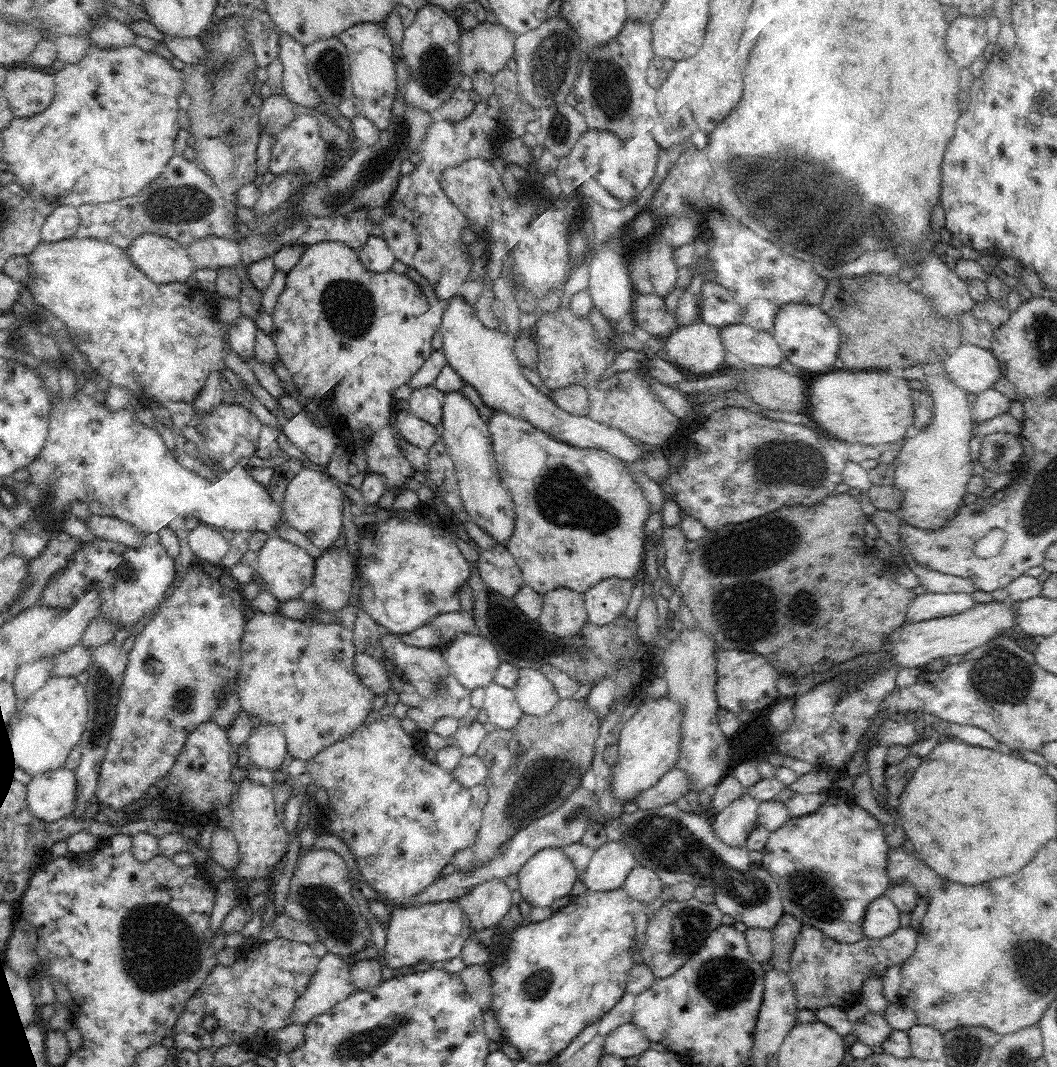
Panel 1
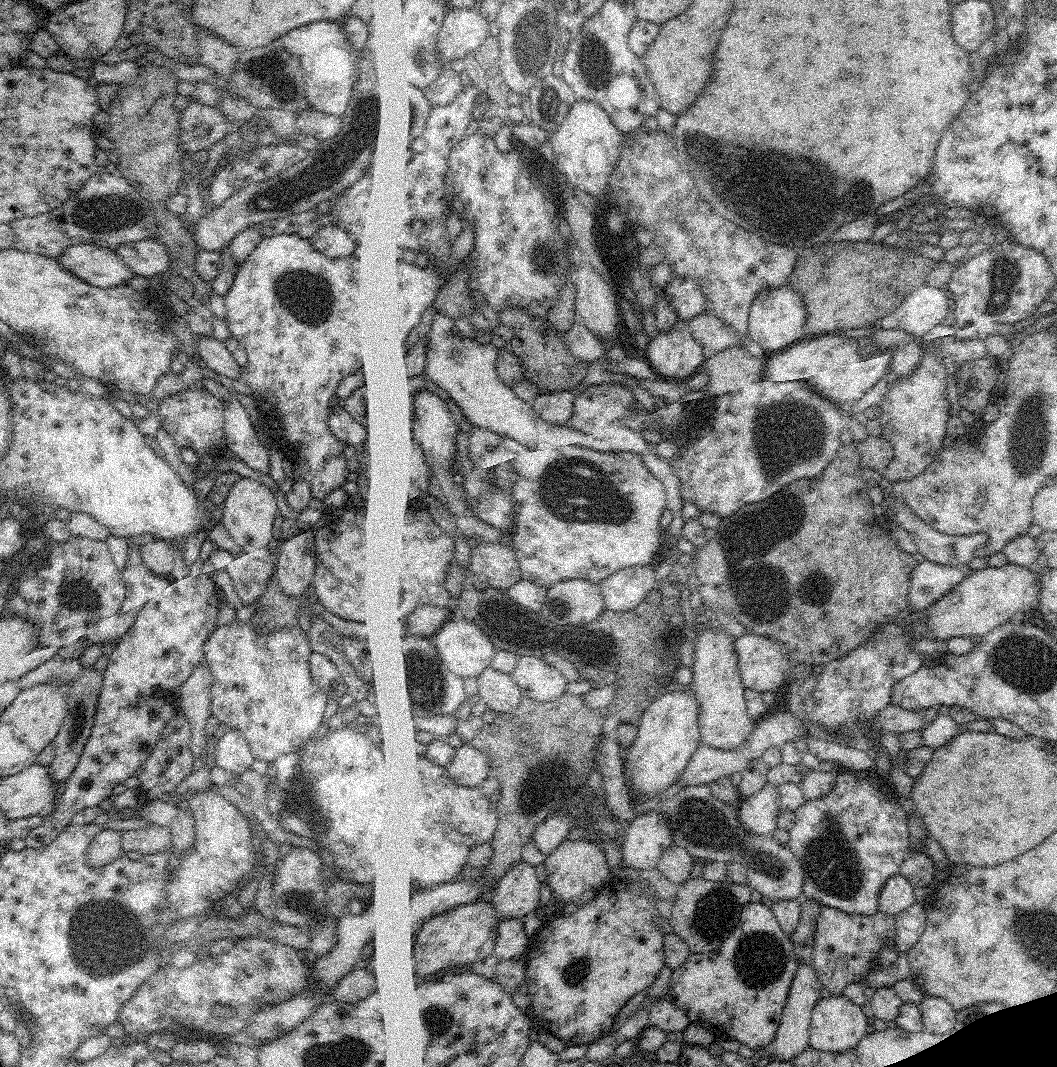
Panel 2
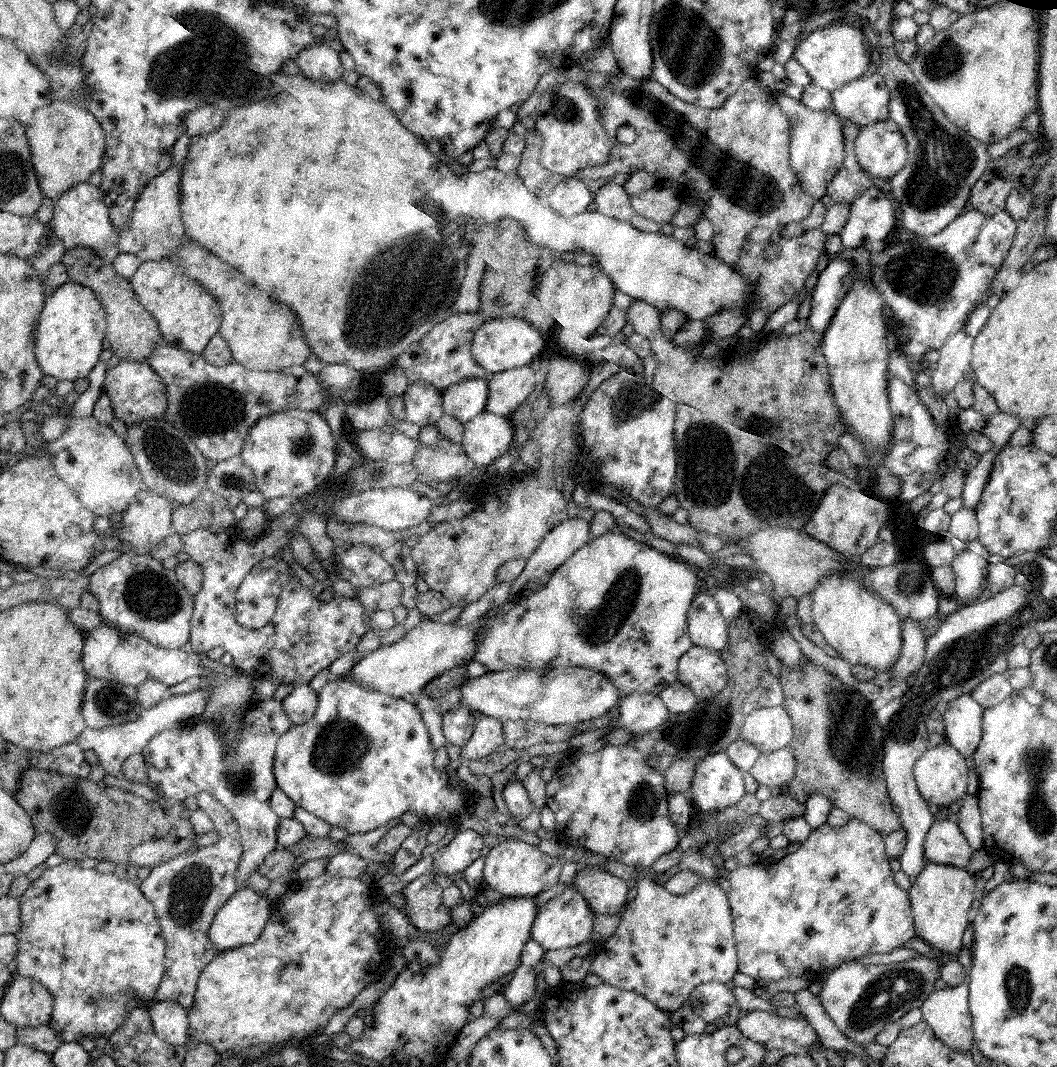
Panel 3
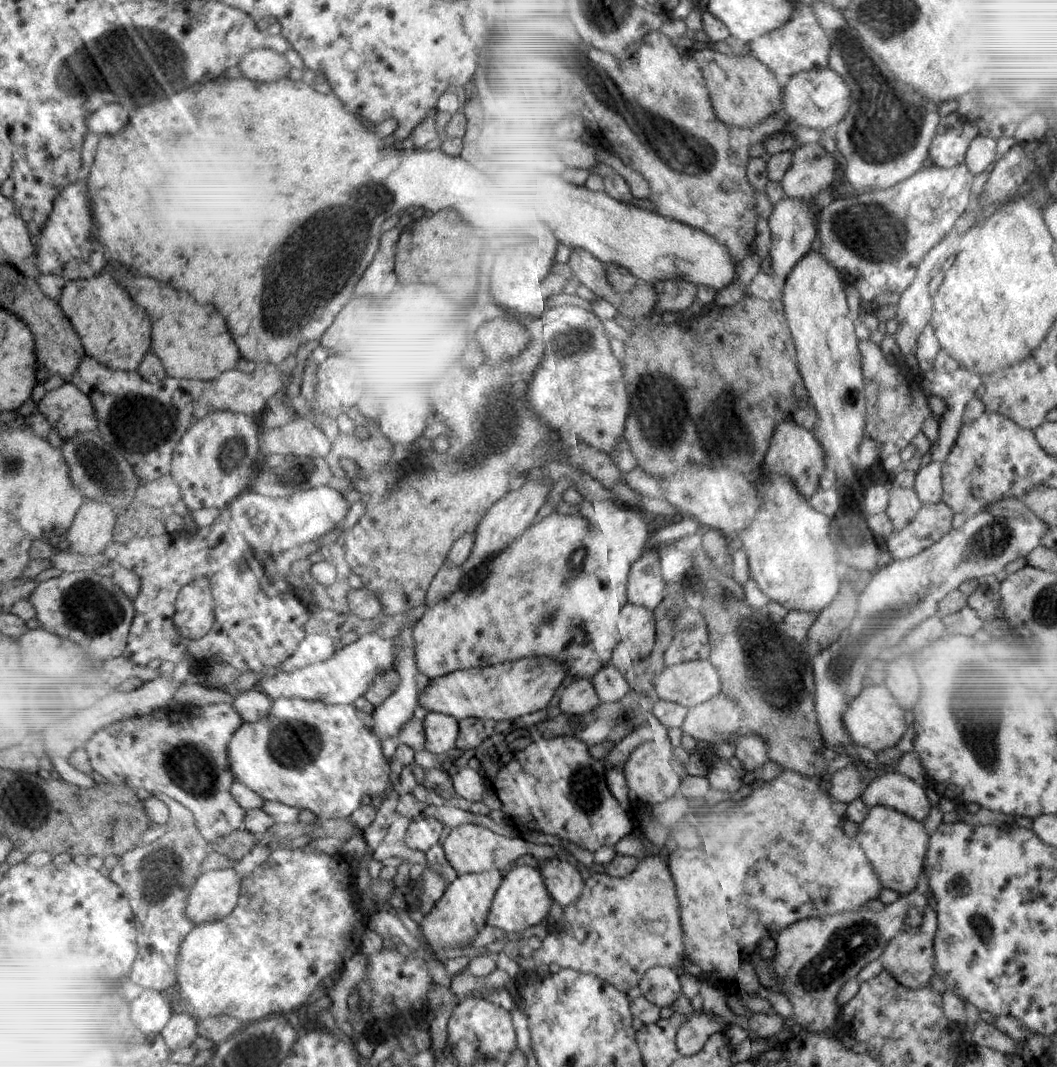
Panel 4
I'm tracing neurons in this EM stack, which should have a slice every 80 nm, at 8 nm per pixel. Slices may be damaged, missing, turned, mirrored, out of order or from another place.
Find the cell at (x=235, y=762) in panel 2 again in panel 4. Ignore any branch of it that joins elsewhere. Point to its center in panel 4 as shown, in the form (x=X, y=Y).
(x=660, y=986)

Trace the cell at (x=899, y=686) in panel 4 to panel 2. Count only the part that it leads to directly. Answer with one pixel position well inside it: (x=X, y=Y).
(x=649, y=836)

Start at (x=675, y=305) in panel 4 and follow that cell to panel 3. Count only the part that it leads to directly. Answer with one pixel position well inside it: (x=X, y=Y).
(x=733, y=162)

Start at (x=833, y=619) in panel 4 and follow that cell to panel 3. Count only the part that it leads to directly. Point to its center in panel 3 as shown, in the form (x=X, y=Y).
(x=914, y=641)

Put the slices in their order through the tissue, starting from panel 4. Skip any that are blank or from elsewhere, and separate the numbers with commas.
4, 3, 1, 2

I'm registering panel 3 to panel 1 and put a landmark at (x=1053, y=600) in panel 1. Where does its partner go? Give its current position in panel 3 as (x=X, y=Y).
(x=863, y=200)

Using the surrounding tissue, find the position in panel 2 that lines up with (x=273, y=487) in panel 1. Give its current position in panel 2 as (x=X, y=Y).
(x=216, y=495)

